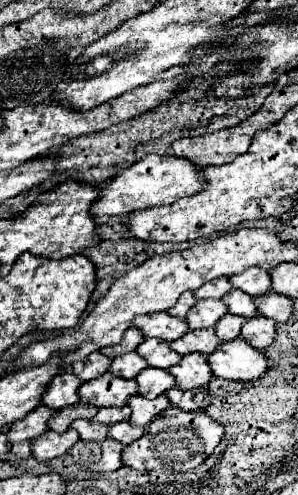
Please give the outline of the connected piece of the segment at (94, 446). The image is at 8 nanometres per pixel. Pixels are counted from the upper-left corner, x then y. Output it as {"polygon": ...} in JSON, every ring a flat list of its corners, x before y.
{"polygon":[[78,440,72,450,70,456,74,458,74,462,80,468,92,470,96,474,104,474,104,472,112,472,122,468,122,450,124,444,116,442,116,440,104,440,104,442,92,442,92,440]]}

